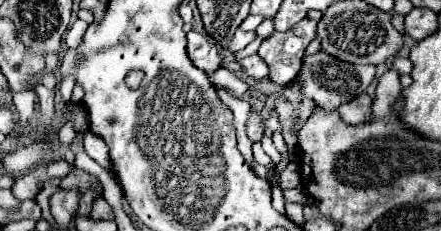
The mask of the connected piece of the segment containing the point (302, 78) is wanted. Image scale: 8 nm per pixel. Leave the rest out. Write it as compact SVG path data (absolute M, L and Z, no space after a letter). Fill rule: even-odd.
M319 50L315 54L305 54L301 58L301 70L295 78L295 84L299 86L301 94L305 98L311 98L317 106L321 106L325 110L335 110L343 102L349 102L357 94L365 92L367 86L375 80L375 70L377 68L373 64L365 64L365 66L359 64L357 66L357 64L341 62L341 60L333 58L331 54L325 54L323 50Z

